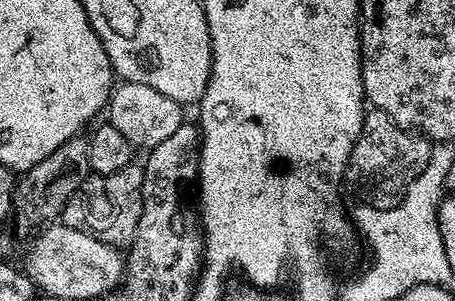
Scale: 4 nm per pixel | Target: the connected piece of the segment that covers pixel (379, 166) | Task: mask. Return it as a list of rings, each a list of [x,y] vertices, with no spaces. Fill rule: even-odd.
[[[371,108],[363,117],[361,134],[349,154],[346,183],[349,188],[351,184],[352,190],[363,199],[360,201],[366,207],[377,210],[391,208],[394,204],[399,203],[400,198],[407,193],[407,187],[411,185],[413,178],[417,178],[417,174],[421,174],[421,170],[425,170],[431,157],[431,146],[432,141],[428,140],[426,136],[408,132],[407,129],[397,126],[397,122],[393,122],[393,118],[389,118],[389,114],[385,114],[379,108]]]

